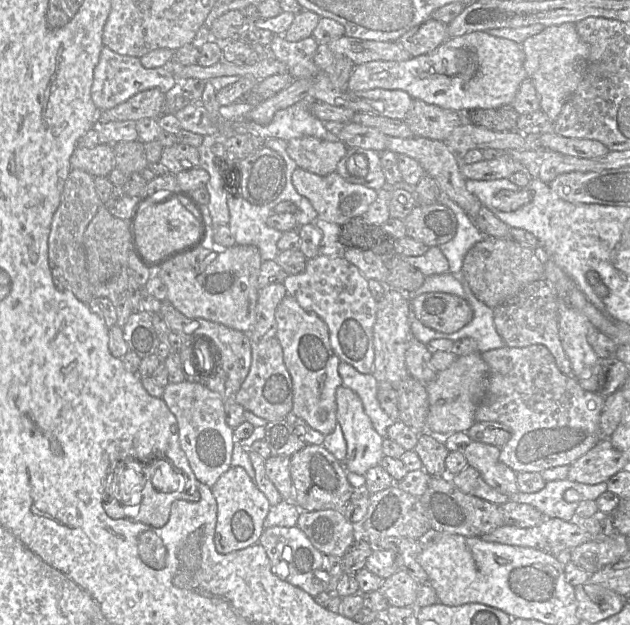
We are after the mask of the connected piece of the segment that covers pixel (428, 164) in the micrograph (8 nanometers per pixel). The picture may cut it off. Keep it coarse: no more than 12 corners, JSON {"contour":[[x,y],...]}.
{"contour":[[388,137],[387,149],[425,174],[475,223],[482,204],[468,191],[457,155],[444,141]]}

